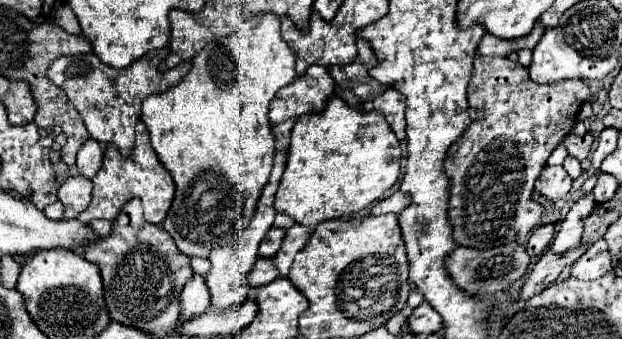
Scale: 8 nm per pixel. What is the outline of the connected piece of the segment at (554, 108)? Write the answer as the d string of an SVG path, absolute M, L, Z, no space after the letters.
M482 55L474 59L474 77L468 87L468 101L470 107L482 109L484 115L472 121L466 133L450 147L450 155L446 159L446 173L452 181L448 217L454 227L454 239L458 241L458 245L488 249L510 241L524 241L532 233L532 229L540 223L544 211L540 203L530 199L534 191L534 181L538 179L542 167L546 167L546 161L554 151L554 145L562 143L564 137L576 125L578 111L588 95L588 85L578 79L558 81L552 85L538 85L528 77L528 71L518 61L510 61L508 57Z

